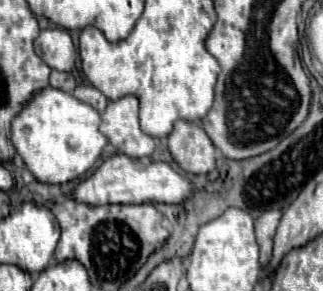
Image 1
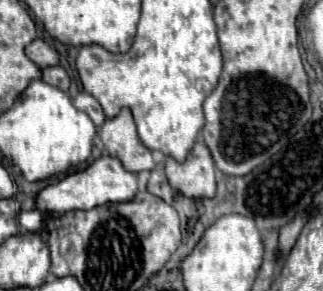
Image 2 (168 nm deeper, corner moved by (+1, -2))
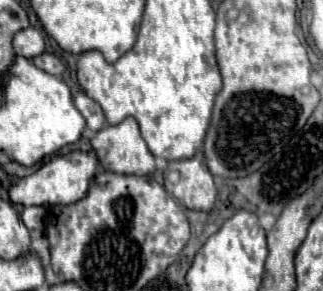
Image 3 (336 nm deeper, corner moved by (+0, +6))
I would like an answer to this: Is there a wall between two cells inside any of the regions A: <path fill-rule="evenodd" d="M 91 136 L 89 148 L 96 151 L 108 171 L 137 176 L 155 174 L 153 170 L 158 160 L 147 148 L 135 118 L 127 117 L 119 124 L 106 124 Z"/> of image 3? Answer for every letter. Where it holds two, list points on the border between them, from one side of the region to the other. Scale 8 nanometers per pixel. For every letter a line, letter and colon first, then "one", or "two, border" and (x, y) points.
A: one

